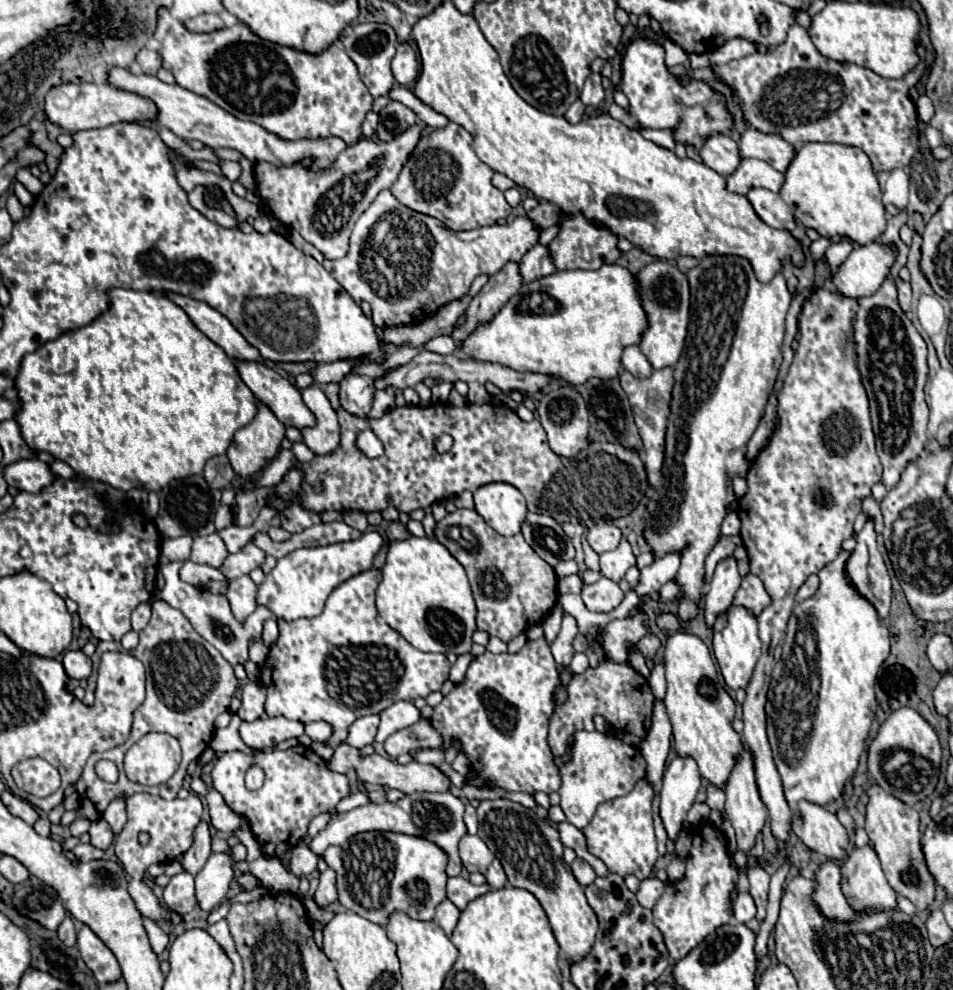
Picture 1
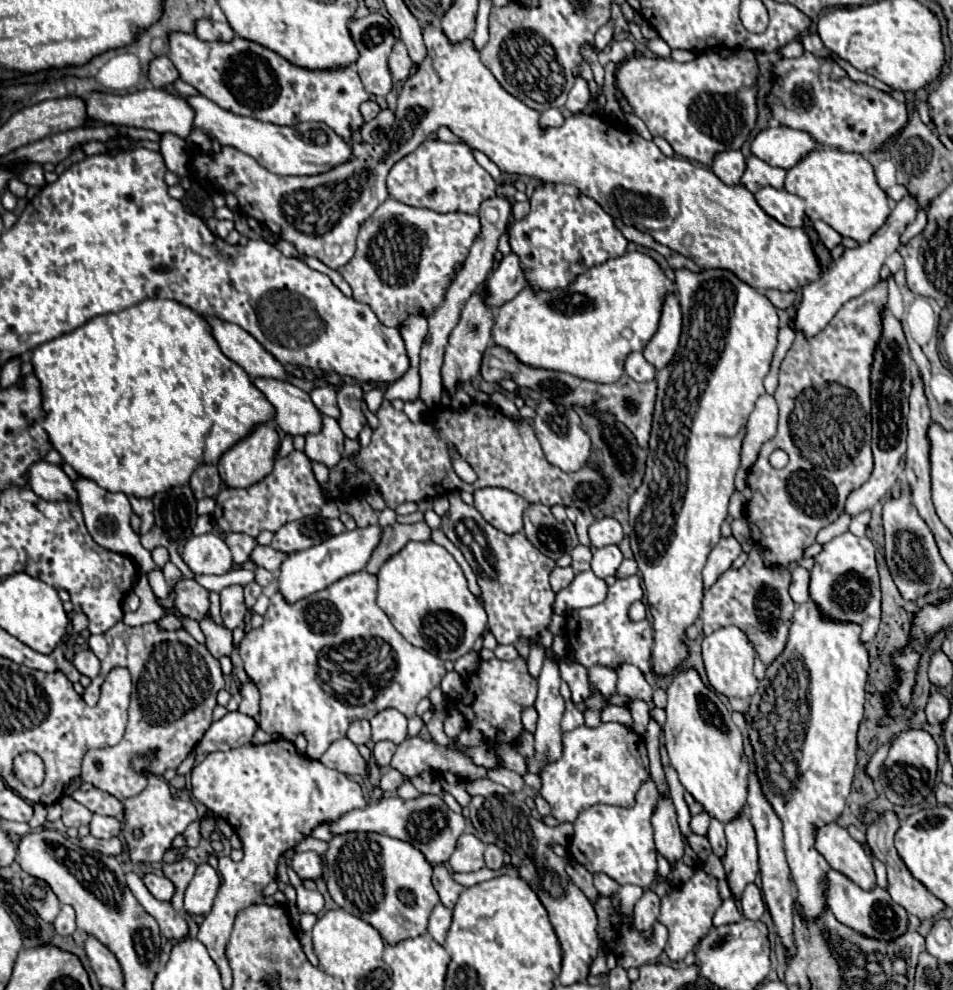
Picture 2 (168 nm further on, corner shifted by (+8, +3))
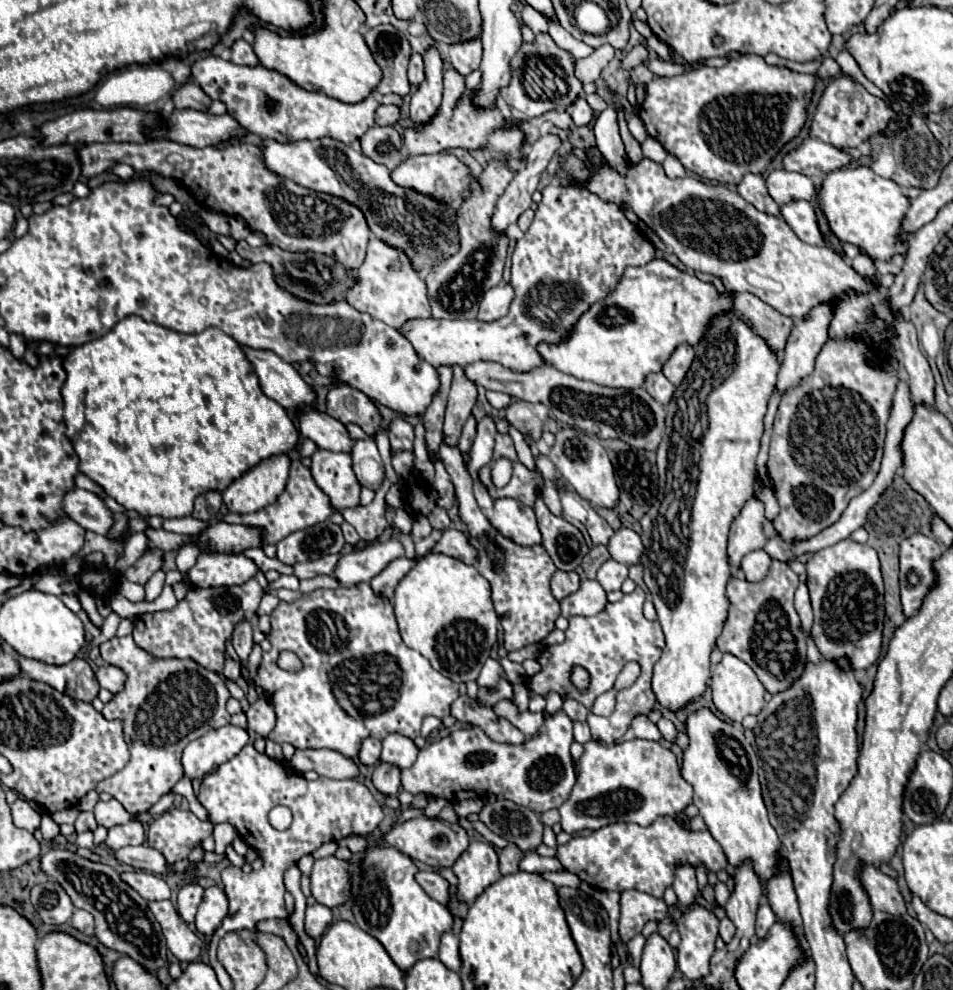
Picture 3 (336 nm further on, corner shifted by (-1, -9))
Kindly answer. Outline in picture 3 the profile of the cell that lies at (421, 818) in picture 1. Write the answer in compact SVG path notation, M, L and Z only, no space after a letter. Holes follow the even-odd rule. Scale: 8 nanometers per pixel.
M419 816L391 828L385 838L399 852L407 854L413 860L421 860L431 868L451 866L467 850L467 844L469 844L469 836L459 824L449 824L449 822L443 822L441 818L427 818L427 816Z

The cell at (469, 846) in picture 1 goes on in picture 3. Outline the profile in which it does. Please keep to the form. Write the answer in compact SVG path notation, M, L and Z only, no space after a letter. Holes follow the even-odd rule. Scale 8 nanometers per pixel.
M471 842L469 848L451 866L457 876L457 898L473 902L489 884L501 878L497 852L489 842Z

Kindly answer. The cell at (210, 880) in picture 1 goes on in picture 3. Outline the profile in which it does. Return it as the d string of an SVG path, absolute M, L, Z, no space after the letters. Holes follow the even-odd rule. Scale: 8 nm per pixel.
M217 886L207 888L203 894L203 900L199 904L199 910L197 910L197 918L195 918L197 932L203 936L211 936L225 916L227 916L225 892L219 890Z

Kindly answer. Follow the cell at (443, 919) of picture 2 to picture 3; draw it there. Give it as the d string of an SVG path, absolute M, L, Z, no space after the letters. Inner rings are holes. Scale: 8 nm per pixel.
M453 932L443 934L441 946L439 946L439 960L449 968L459 972L461 968L461 956L459 956L459 938Z

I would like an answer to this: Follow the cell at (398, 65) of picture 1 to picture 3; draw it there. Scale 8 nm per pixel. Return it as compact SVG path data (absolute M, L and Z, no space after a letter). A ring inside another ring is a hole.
M413 52L411 54L411 62L409 62L409 82L411 86L419 86L425 80L425 72L423 72L423 56Z

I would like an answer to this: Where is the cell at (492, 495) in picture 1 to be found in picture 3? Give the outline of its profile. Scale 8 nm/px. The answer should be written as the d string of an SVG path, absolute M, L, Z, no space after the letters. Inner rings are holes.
M515 498L495 500L495 512L491 524L509 540L521 546L541 544L541 532L537 528L535 512L531 506Z

